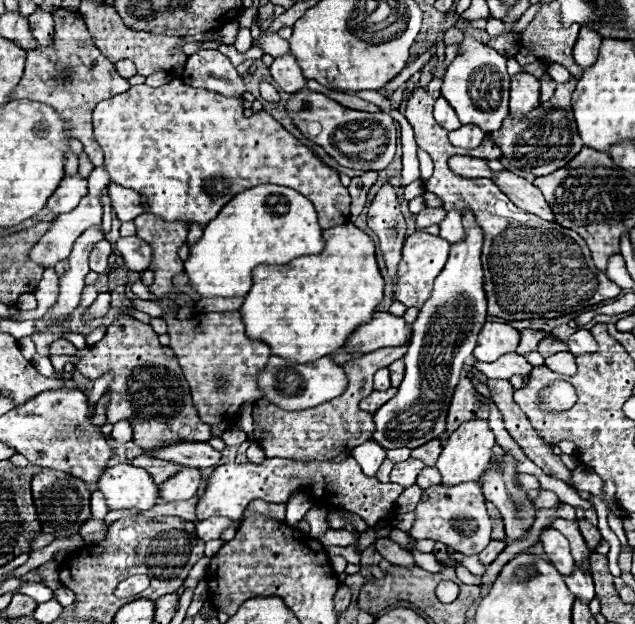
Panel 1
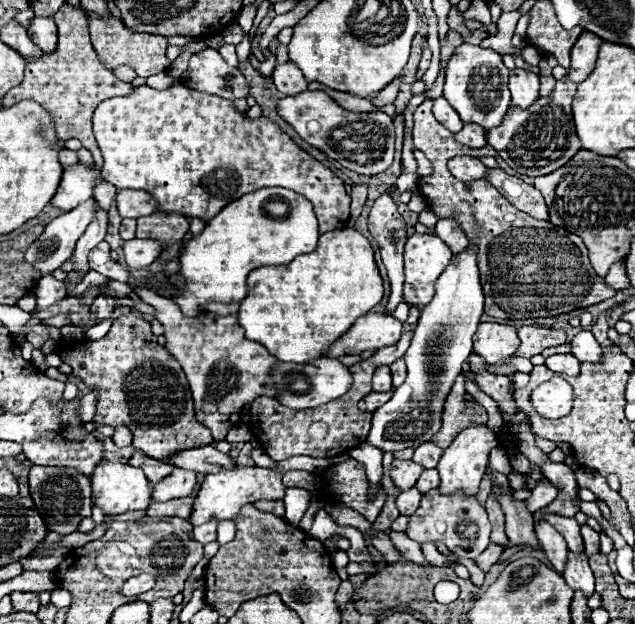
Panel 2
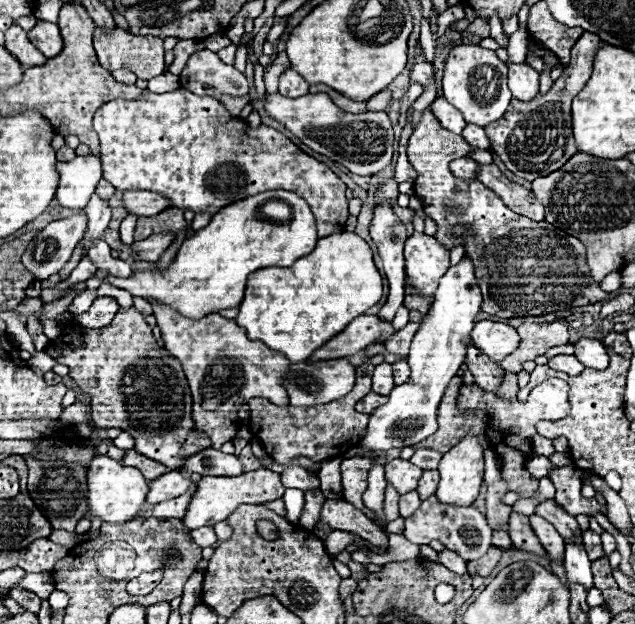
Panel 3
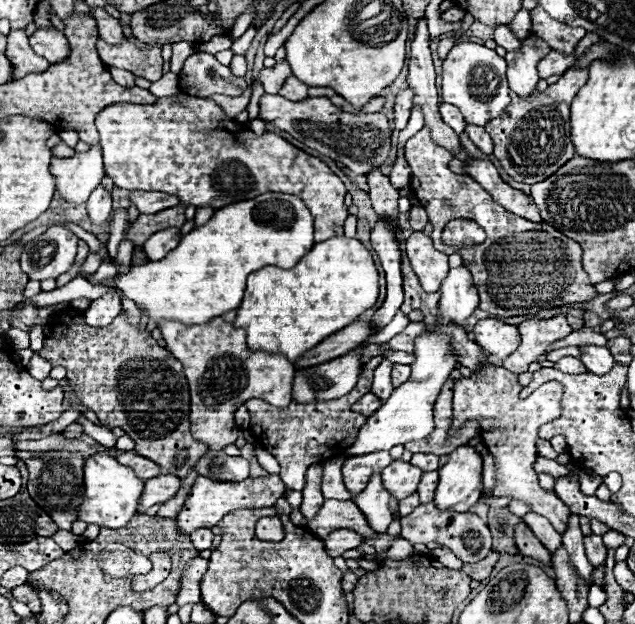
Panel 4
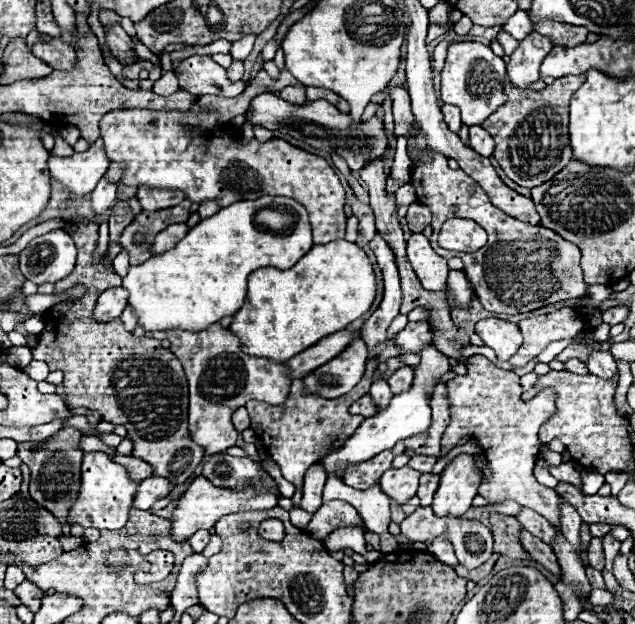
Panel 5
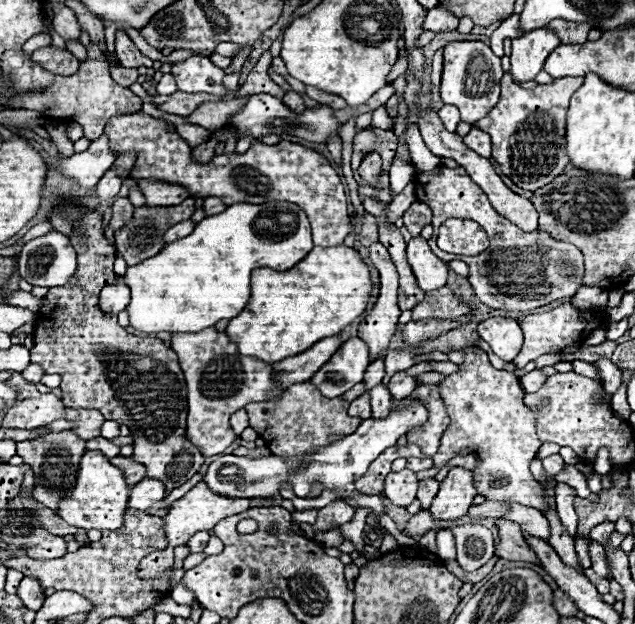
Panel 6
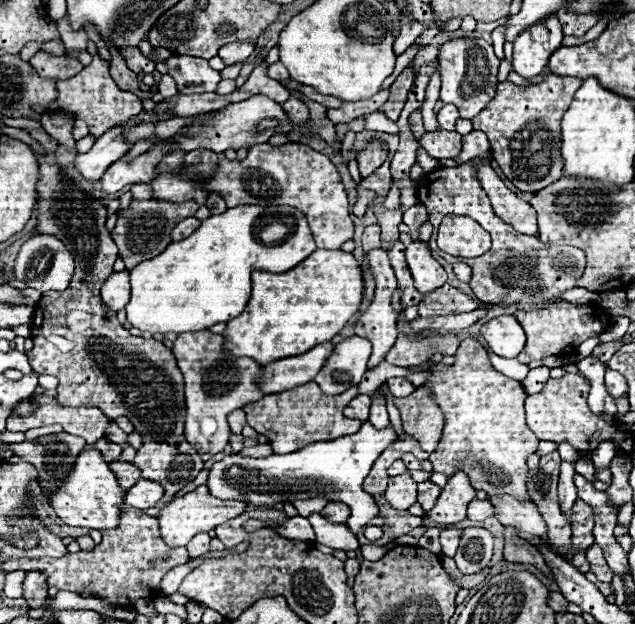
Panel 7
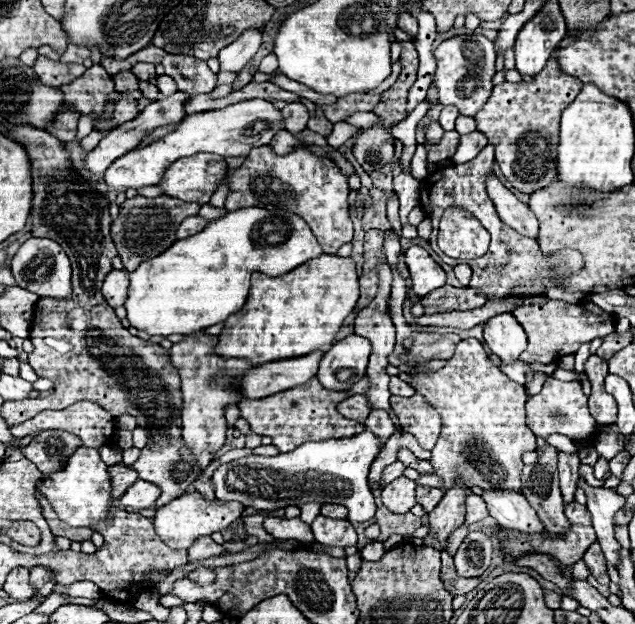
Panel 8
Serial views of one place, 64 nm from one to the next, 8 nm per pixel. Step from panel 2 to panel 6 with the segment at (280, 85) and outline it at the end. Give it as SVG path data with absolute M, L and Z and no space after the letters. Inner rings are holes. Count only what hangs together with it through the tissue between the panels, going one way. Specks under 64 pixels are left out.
M290 90L290 92L286 92L284 94L284 98L282 98L282 102L286 104L286 106L290 106L292 110L296 110L296 112L302 112L306 106L304 106L304 100L302 100L302 96L298 94L298 92L294 92L294 90Z

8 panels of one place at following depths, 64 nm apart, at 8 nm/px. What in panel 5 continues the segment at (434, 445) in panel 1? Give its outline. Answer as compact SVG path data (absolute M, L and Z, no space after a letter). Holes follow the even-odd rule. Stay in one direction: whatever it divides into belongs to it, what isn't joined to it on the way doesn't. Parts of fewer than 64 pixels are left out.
M412 456L410 458L410 462L408 462L414 470L418 470L418 472L432 472L432 468L434 468L434 464L436 464L436 458L434 456Z

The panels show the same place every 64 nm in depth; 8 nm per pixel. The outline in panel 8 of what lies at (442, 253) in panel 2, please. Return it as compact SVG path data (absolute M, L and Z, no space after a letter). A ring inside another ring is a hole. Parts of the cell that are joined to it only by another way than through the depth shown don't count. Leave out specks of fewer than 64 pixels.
M410 246L404 256L412 276L414 292L418 296L426 296L446 284L446 272L432 260L432 256L422 246Z

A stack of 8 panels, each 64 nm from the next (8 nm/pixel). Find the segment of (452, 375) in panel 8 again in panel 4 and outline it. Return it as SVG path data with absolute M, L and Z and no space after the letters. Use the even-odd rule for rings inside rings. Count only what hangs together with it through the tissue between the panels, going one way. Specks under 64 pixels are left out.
M484 366L480 374L472 374L470 378L460 378L454 384L454 424L452 432L456 432L466 420L480 422L480 436L486 444L488 452L494 456L496 464L496 488L492 496L512 496L514 500L528 502L532 510L552 522L552 526L564 534L570 518L568 506L554 494L546 492L538 486L538 474L532 468L536 460L536 438L538 428L544 422L552 422L562 414L562 394L564 386L560 382L546 382L536 388L530 398L520 400L520 384L518 374L504 370L502 366Z

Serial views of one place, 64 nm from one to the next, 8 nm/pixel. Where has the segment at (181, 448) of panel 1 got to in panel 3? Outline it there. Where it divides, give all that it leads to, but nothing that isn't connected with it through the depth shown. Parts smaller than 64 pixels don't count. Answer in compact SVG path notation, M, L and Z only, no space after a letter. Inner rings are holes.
M206 448L198 454L188 456L184 460L184 470L196 472L202 476L236 476L244 472L242 462L236 456L224 454L214 448Z

